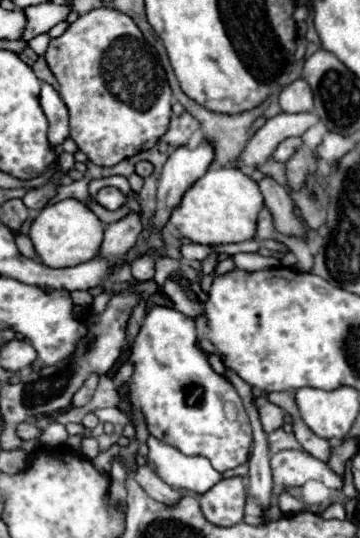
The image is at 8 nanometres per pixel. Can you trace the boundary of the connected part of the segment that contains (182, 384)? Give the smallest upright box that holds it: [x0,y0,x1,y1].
[129,306,253,472]

